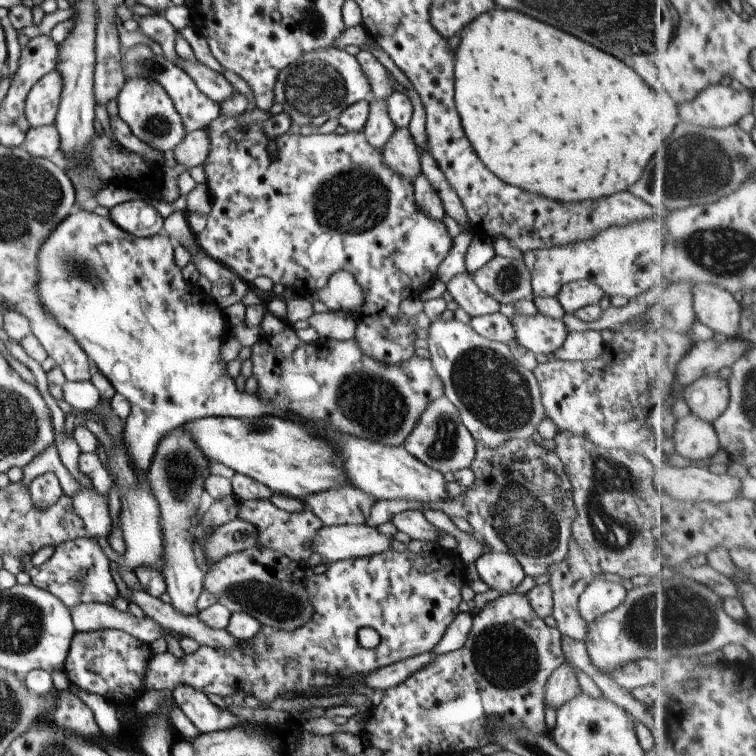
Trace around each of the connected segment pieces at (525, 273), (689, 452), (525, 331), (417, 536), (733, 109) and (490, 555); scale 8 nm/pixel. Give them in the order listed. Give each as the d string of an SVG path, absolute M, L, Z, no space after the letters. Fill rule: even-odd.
M495 255L488 264L473 272L472 277L482 292L500 304L514 304L522 298L534 298L530 270L526 268L523 260Z
M694 413L679 419L675 441L677 455L686 463L701 464L718 454L722 448L714 423L706 422Z
M518 312L509 321L516 332L516 342L524 346L526 350L532 350L535 355L544 354L546 356L552 352L555 353L564 344L569 333L562 319L550 318L540 313L530 316Z
M406 510L396 514L391 520L397 530L408 534L414 540L426 540L426 542L439 542L441 531L438 530L426 517L422 511Z
M712 85L696 100L680 105L682 121L704 128L726 128L738 125L747 114L754 112L754 92L739 92L732 86Z
M491 550L486 554L480 555L479 558L475 560L475 565L480 578L488 585L490 590L498 590L502 595L512 595L512 590L518 589L518 586L520 586L526 577L520 561L506 553Z

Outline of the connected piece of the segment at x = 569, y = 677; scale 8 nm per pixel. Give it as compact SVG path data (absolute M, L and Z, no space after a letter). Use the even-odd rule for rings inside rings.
M565 661L552 672L544 689L545 706L558 710L563 704L581 694L576 669L573 664Z

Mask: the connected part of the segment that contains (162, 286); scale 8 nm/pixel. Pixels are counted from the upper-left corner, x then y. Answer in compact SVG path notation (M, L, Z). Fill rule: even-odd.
M74 209L52 230L52 234L44 240L44 244L40 246L40 252L36 256L36 260L38 260L38 284L36 284L36 288L38 288L38 296L44 304L44 308L52 313L54 320L66 332L70 332L74 336L80 348L85 350L88 358L94 362L96 369L104 374L115 390L131 404L131 412L124 421L124 444L126 444L126 452L128 452L128 458L130 458L132 466L136 466L142 472L148 472L158 442L168 432L172 432L176 426L192 422L192 420L206 417L258 418L258 416L280 416L280 418L288 416L290 420L302 419L297 414L284 412L284 410L268 404L265 400L260 400L256 393L248 394L245 390L238 390L234 379L228 376L227 363L220 356L220 345L227 339L229 333L228 320L209 291L205 291L200 285L191 283L182 277L181 268L174 260L174 249L174 242L164 233L138 238L124 232L122 228L118 228L110 220L110 217L102 217L92 210Z

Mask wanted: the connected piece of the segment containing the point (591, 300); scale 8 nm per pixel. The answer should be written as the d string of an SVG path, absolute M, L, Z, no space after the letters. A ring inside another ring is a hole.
M588 279L576 280L564 284L556 294L556 300L566 313L575 313L580 308L592 304L599 304L605 292Z

